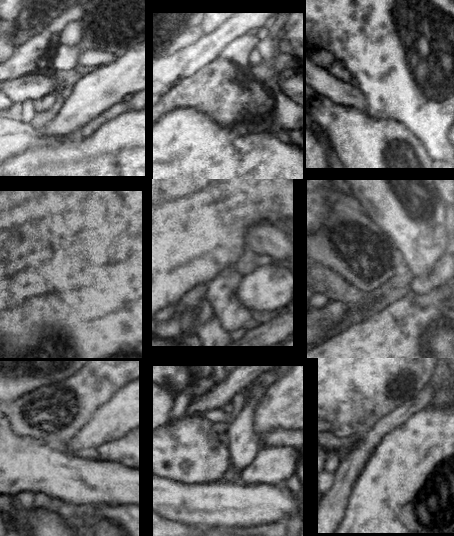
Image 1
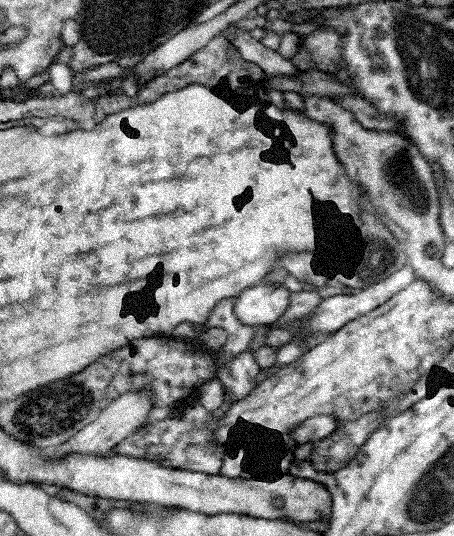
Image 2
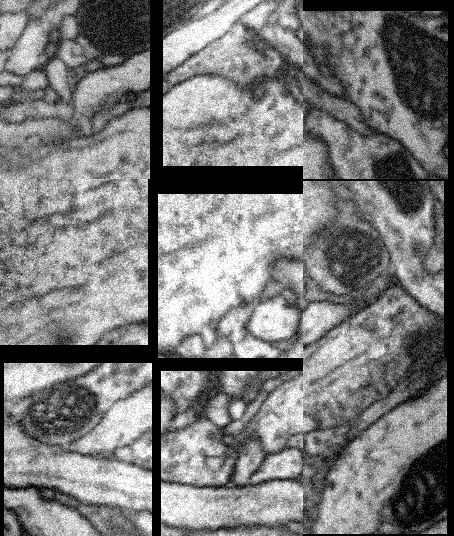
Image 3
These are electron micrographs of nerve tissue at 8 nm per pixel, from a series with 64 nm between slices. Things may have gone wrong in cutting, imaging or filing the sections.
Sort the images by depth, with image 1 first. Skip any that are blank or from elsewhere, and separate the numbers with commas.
1, 3, 2

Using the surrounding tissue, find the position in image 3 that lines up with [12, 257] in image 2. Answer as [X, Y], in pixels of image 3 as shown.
[13, 251]

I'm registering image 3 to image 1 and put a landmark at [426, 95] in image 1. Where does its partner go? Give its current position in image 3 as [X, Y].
[416, 114]

